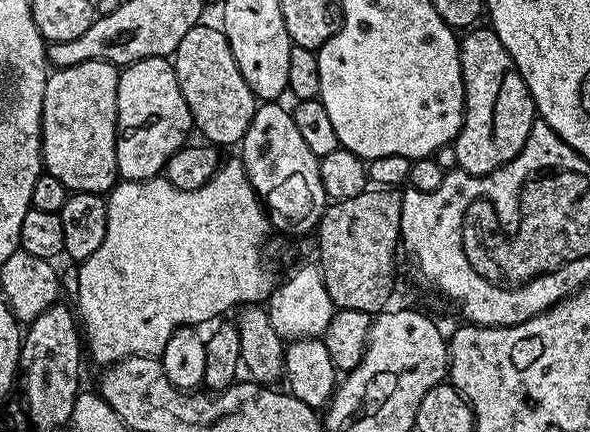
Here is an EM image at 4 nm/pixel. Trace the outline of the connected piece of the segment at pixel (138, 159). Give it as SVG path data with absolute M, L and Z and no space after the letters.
M150 57L126 66L117 83L117 167L124 181L147 181L166 170L169 159L188 144L191 112L181 95L174 64L165 57Z

